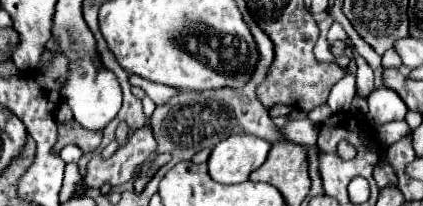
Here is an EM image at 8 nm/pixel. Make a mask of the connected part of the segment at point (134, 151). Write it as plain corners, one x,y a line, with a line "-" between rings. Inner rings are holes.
149,123
133,133
127,145
119,147
107,161
101,161
95,155
85,173
85,181
89,187
101,187
103,183
121,185
129,181
135,169
145,163
157,151
157,139
153,139
153,131
149,131

